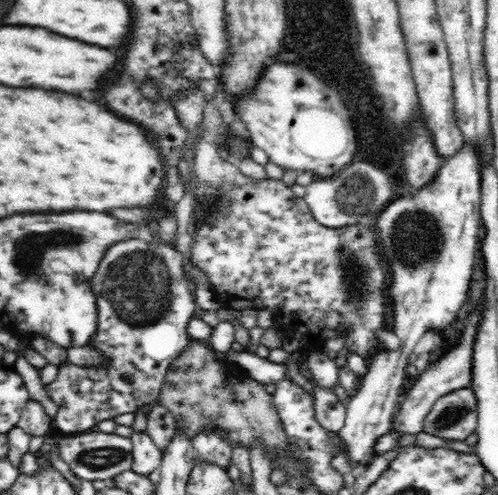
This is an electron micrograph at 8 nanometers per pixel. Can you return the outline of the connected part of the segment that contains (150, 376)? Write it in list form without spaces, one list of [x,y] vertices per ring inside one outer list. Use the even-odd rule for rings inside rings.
[[[124,240],[106,250],[95,273],[89,280],[95,295],[98,322],[89,346],[101,352],[107,363],[101,367],[77,366],[64,363],[58,367],[56,379],[44,386],[48,396],[58,405],[53,418],[64,433],[88,432],[101,420],[110,420],[118,414],[136,413],[141,406],[151,405],[159,398],[172,359],[182,354],[190,341],[186,326],[196,310],[194,292],[190,290],[190,277],[184,266],[182,253],[161,242]]]

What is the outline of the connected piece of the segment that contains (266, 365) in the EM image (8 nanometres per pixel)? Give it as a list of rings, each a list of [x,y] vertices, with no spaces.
[[[230,349],[225,358],[228,361],[232,361],[233,364],[240,366],[240,369],[244,370],[244,373],[252,375],[253,379],[256,379],[256,381],[263,385],[276,385],[277,382],[286,379],[287,369],[284,363],[270,361],[246,349],[239,352]]]

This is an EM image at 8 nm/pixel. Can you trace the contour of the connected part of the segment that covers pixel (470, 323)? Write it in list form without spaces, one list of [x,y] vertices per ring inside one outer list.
[[[480,307],[470,314],[466,320],[466,328],[464,328],[464,336],[460,338],[457,344],[448,346],[444,352],[440,352],[438,356],[434,354],[428,368],[415,380],[415,384],[406,392],[404,392],[405,400],[401,402],[400,410],[394,411],[391,416],[391,427],[387,433],[379,436],[374,443],[374,459],[382,454],[398,449],[398,438],[403,434],[418,434],[422,431],[424,418],[430,412],[431,408],[438,398],[458,390],[459,388],[468,388],[472,382],[472,342],[475,337],[476,326],[481,319]]]

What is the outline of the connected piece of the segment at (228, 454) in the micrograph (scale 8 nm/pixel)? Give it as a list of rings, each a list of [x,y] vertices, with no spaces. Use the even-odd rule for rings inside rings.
[[[214,429],[200,431],[193,436],[191,441],[196,450],[198,461],[216,462],[216,465],[228,469],[232,460],[231,441],[220,437]]]

